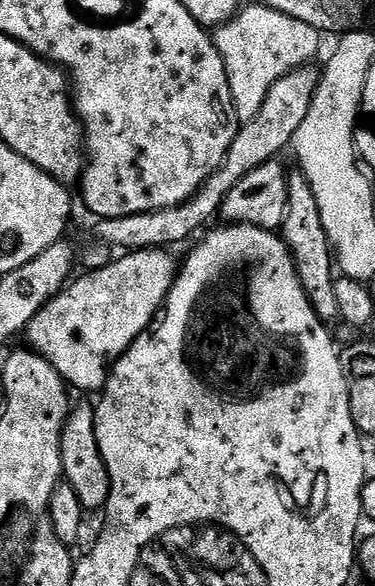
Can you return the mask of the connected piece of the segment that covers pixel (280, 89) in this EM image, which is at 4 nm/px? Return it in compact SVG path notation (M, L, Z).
M311 63L302 65L300 69L285 74L281 79L277 79L277 83L273 83L273 87L269 87L269 95L265 95L261 111L257 111L253 119L240 124L239 134L227 148L222 166L207 177L207 182L193 197L168 209L100 220L94 236L119 251L166 250L171 247L167 245L179 245L182 241L189 240L202 225L210 226L210 221L220 216L225 195L229 195L229 191L233 191L233 187L237 187L237 183L241 183L241 179L245 179L249 171L261 167L267 161L276 160L280 156L279 152L294 142L297 127L301 127L305 115L309 115L309 103L313 103L313 95L319 86L320 70L314 69L315 67Z

